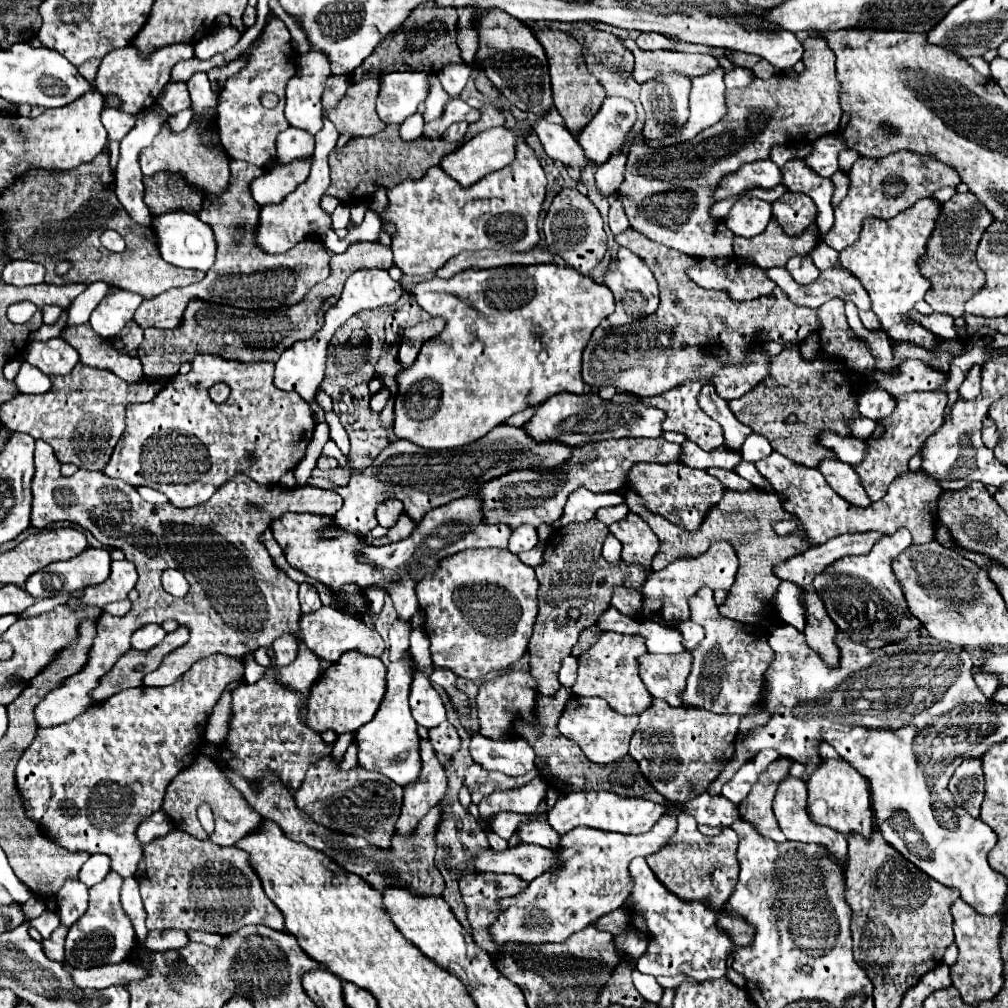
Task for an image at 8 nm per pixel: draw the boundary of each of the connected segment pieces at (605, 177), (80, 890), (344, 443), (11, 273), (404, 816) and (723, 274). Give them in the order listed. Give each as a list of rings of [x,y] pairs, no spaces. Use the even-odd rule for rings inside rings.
[[[618,151],[610,161],[598,165],[596,169],[596,185],[602,191],[602,195],[614,195],[618,185],[622,183],[624,177],[624,165],[626,165],[626,155]]]
[[[66,881],[58,891],[58,915],[62,925],[72,925],[78,917],[86,913],[88,907],[88,887],[82,881]]]
[[[328,411],[328,413],[326,413],[326,423],[328,423],[328,427],[330,427],[330,439],[332,439],[332,441],[338,445],[338,449],[346,455],[348,449],[350,449],[350,441],[348,441],[348,435],[346,435],[346,431],[344,431],[338,415],[336,415],[334,411]]]
[[[10,261],[6,263],[6,269],[2,271],[2,279],[8,285],[16,287],[26,287],[26,285],[36,285],[44,281],[44,267],[32,261]]]
[[[426,739],[420,741],[420,761],[422,773],[418,775],[418,781],[404,787],[402,813],[396,821],[396,831],[402,837],[412,835],[418,821],[446,795],[448,789],[444,767],[436,759],[436,753]]]
[[[724,257],[722,261],[698,259],[688,267],[688,277],[710,291],[724,291],[734,301],[750,301],[770,295],[774,281],[766,277],[766,269],[756,265],[742,265],[738,257]]]

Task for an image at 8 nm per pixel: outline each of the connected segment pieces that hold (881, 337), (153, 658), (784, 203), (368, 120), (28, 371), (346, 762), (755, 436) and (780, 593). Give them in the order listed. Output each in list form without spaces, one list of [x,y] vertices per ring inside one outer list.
[[[852,301],[846,303],[846,317],[848,317],[850,329],[854,331],[854,335],[868,345],[872,357],[876,359],[876,369],[882,371],[882,373],[896,373],[898,367],[892,363],[894,357],[892,357],[890,341],[888,341],[886,333],[884,333],[884,331],[868,331],[868,329],[860,323],[860,319],[858,319],[858,309],[856,309],[856,305],[854,305]]]
[[[180,625],[174,633],[168,633],[168,637],[162,641],[162,645],[150,649],[148,653],[138,653],[134,649],[126,651],[116,661],[114,669],[110,669],[110,673],[102,675],[102,681],[92,691],[92,699],[94,701],[104,701],[104,699],[112,697],[114,693],[118,693],[122,689],[140,687],[142,685],[142,677],[146,673],[158,669],[162,659],[168,653],[172,653],[174,649],[182,647],[186,641],[188,641],[188,631],[184,629],[184,625]]]
[[[784,193],[778,201],[772,203],[774,219],[784,227],[790,235],[800,235],[818,215],[816,205],[810,197],[802,193]]]
[[[362,79],[346,89],[346,97],[328,109],[328,119],[336,125],[338,133],[372,135],[382,131],[386,125],[378,119],[374,101],[378,97],[378,79]]]
[[[22,361],[20,373],[14,381],[22,393],[48,393],[52,387],[50,375],[42,373],[40,369],[34,369],[28,361]]]
[[[351,742],[342,761],[340,761],[340,769],[348,771],[348,769],[356,767],[358,765],[357,753],[358,753],[358,746],[356,745],[356,743]]]
[[[750,433],[748,439],[744,441],[744,461],[758,461],[764,459],[772,453],[772,447],[768,443],[768,439],[760,433]]]
[[[782,581],[772,597],[772,605],[776,607],[780,621],[796,627],[798,631],[804,631],[804,625],[806,625],[802,593],[804,593],[802,587]]]

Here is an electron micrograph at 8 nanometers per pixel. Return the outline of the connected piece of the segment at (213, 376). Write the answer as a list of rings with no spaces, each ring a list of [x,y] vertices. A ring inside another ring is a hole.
[[[198,355],[188,375],[174,375],[166,389],[152,401],[126,407],[126,429],[104,473],[134,487],[146,485],[162,491],[176,507],[194,507],[208,501],[210,495],[236,473],[248,475],[258,485],[276,485],[280,477],[304,457],[306,445],[312,439],[314,417],[310,405],[298,393],[276,389],[272,375],[274,363],[238,363],[214,355]],[[216,383],[226,383],[232,389],[228,401],[222,405],[216,405],[208,395],[208,389]],[[154,429],[162,433],[164,439],[170,439],[170,447],[154,447]]]

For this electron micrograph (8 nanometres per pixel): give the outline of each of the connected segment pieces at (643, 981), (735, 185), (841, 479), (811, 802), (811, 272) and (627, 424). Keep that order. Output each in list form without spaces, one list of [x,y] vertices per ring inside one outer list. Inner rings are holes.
[[[634,969],[632,973],[634,977],[634,987],[638,989],[638,993],[646,999],[646,1001],[652,1001],[652,1003],[658,1003],[662,999],[662,987],[658,985],[658,981],[652,977],[652,975],[644,975],[640,973],[638,969]]]
[[[770,159],[742,165],[742,169],[738,169],[738,173],[730,173],[730,177],[724,177],[718,183],[718,189],[714,189],[714,201],[730,199],[730,197],[740,195],[742,191],[756,189],[756,187],[772,189],[772,187],[780,185],[780,181],[782,181],[780,167],[776,163],[772,163]]]
[[[824,459],[818,463],[818,471],[824,475],[826,483],[848,503],[856,507],[870,505],[870,499],[864,491],[864,487],[858,481],[858,475],[854,473],[852,465],[846,465],[838,459]]]
[[[820,743],[820,753],[824,761],[808,779],[808,813],[818,825],[826,825],[842,835],[858,833],[870,839],[874,827],[874,815],[870,807],[870,793],[866,779],[844,759],[828,759],[826,751],[832,751],[828,743]]]
[[[806,255],[806,257],[792,257],[788,263],[786,263],[786,271],[792,275],[792,279],[800,285],[808,285],[808,283],[814,283],[820,275],[820,271],[816,269],[816,265],[812,263],[812,259]]]
[[[558,393],[538,405],[536,413],[528,423],[524,423],[526,433],[534,441],[554,441],[568,447],[584,445],[590,441],[604,441],[604,439],[620,439],[620,437],[660,437],[662,435],[662,421],[664,413],[654,407],[644,407],[636,401],[634,395],[616,393],[612,401],[602,401],[598,393],[574,395],[574,393]]]

